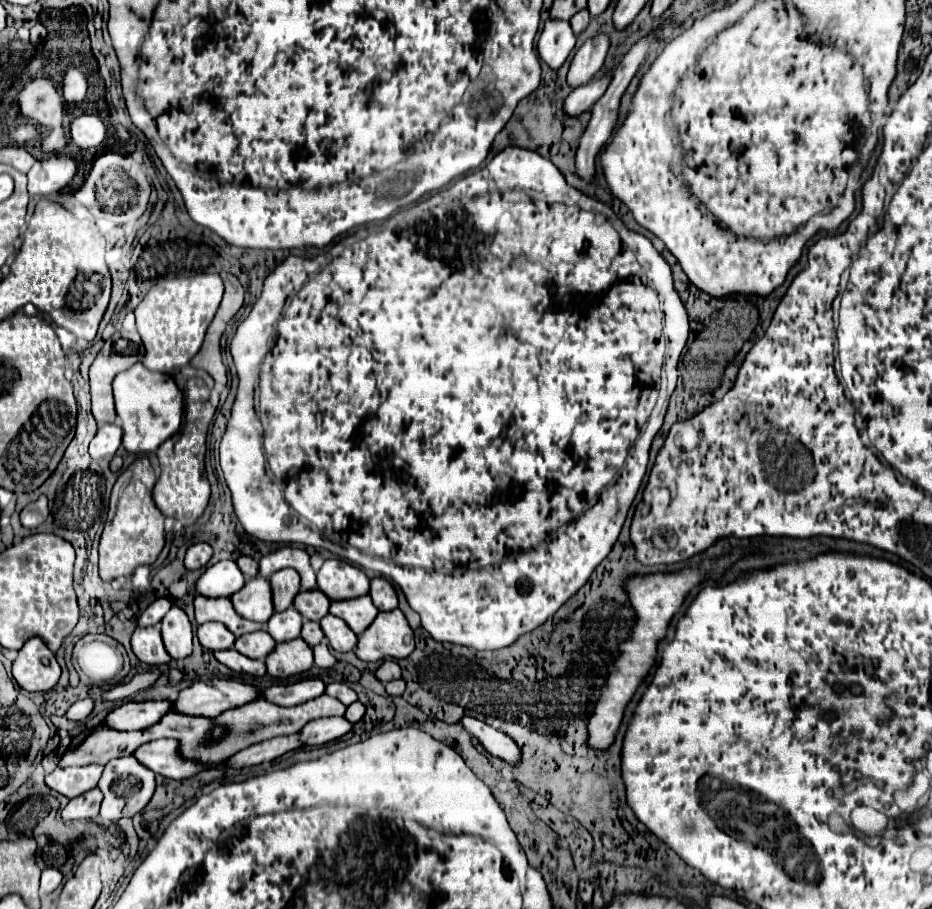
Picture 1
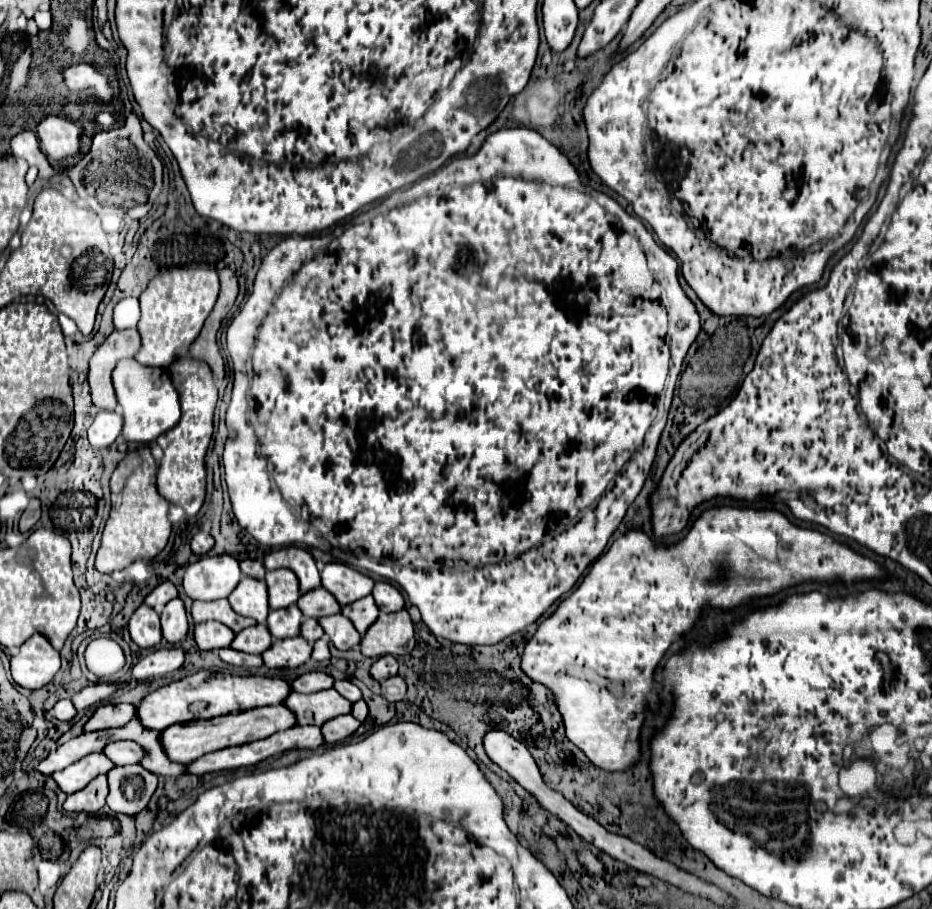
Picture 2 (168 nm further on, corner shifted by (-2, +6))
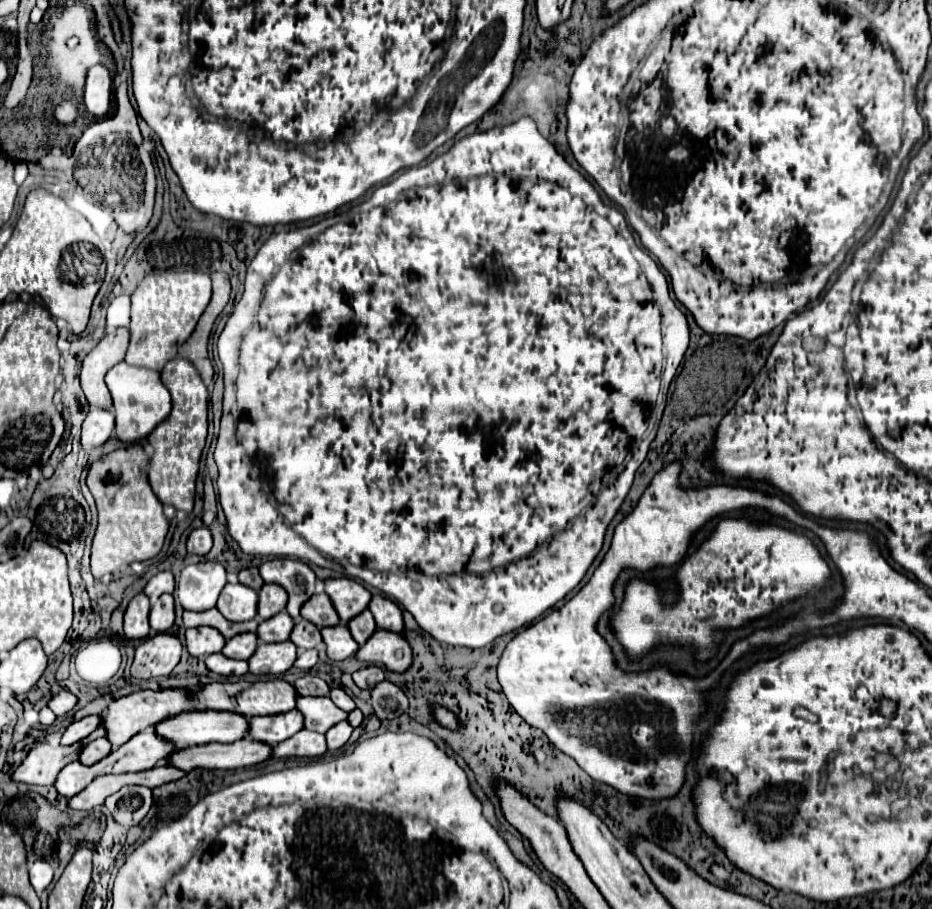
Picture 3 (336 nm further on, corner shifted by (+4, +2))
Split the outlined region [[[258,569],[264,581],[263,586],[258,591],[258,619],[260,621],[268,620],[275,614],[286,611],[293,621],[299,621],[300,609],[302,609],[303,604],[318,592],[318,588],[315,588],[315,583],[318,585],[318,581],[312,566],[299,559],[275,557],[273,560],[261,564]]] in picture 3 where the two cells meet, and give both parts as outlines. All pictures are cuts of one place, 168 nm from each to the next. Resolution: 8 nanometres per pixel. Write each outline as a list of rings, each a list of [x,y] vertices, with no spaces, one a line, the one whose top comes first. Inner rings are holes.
[[[275,557],[261,564],[258,569],[264,583],[273,583],[286,590],[286,612],[293,621],[299,621],[303,604],[318,592],[318,588],[315,588],[318,581],[312,566],[299,559]]]
[[[264,583],[258,591],[257,615],[260,621],[268,620],[286,611],[288,594],[282,586],[273,583]]]

